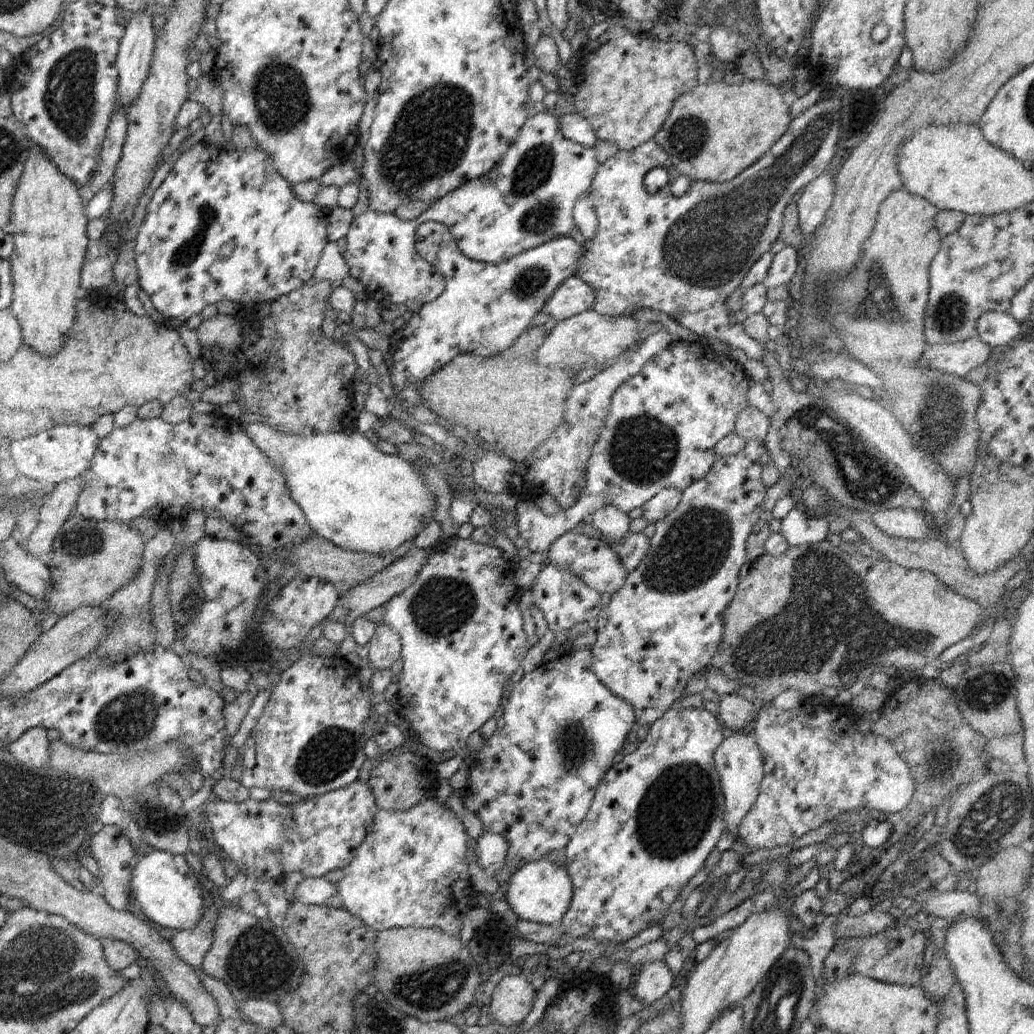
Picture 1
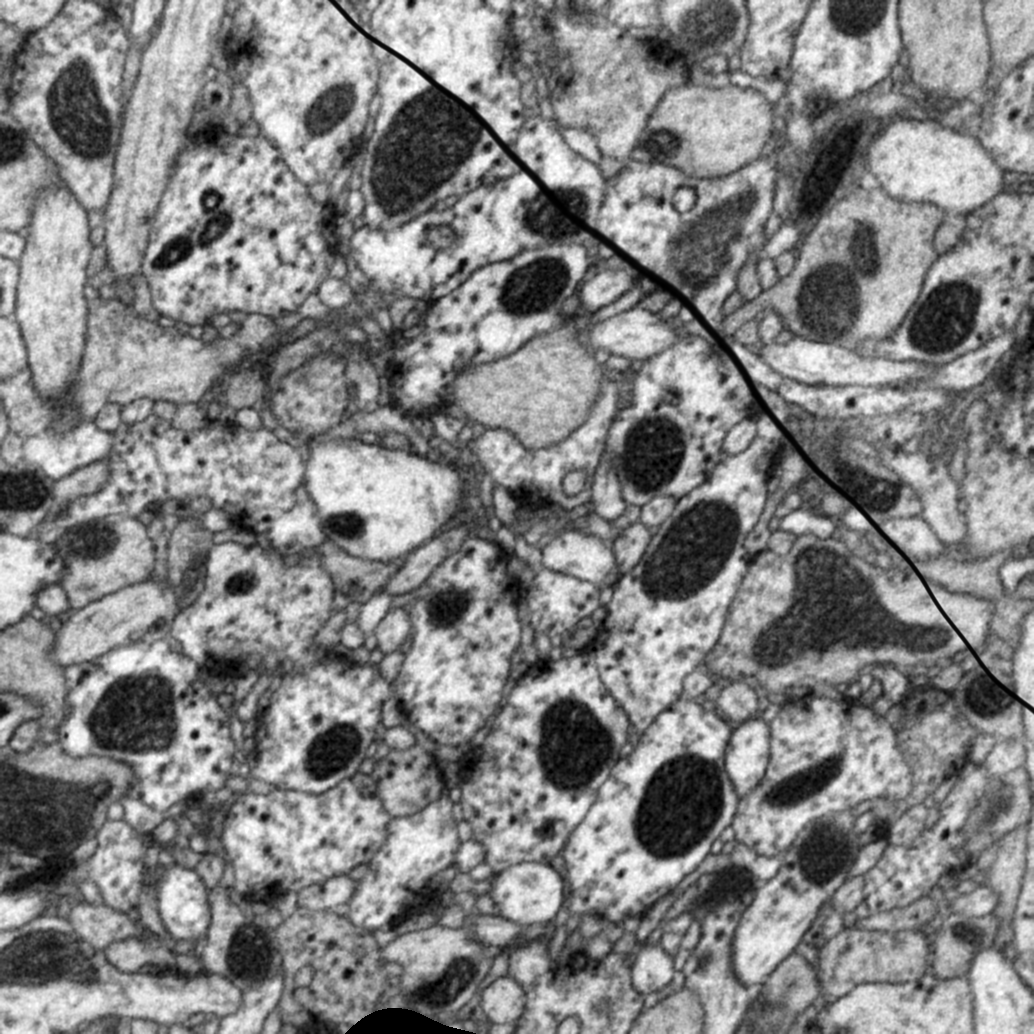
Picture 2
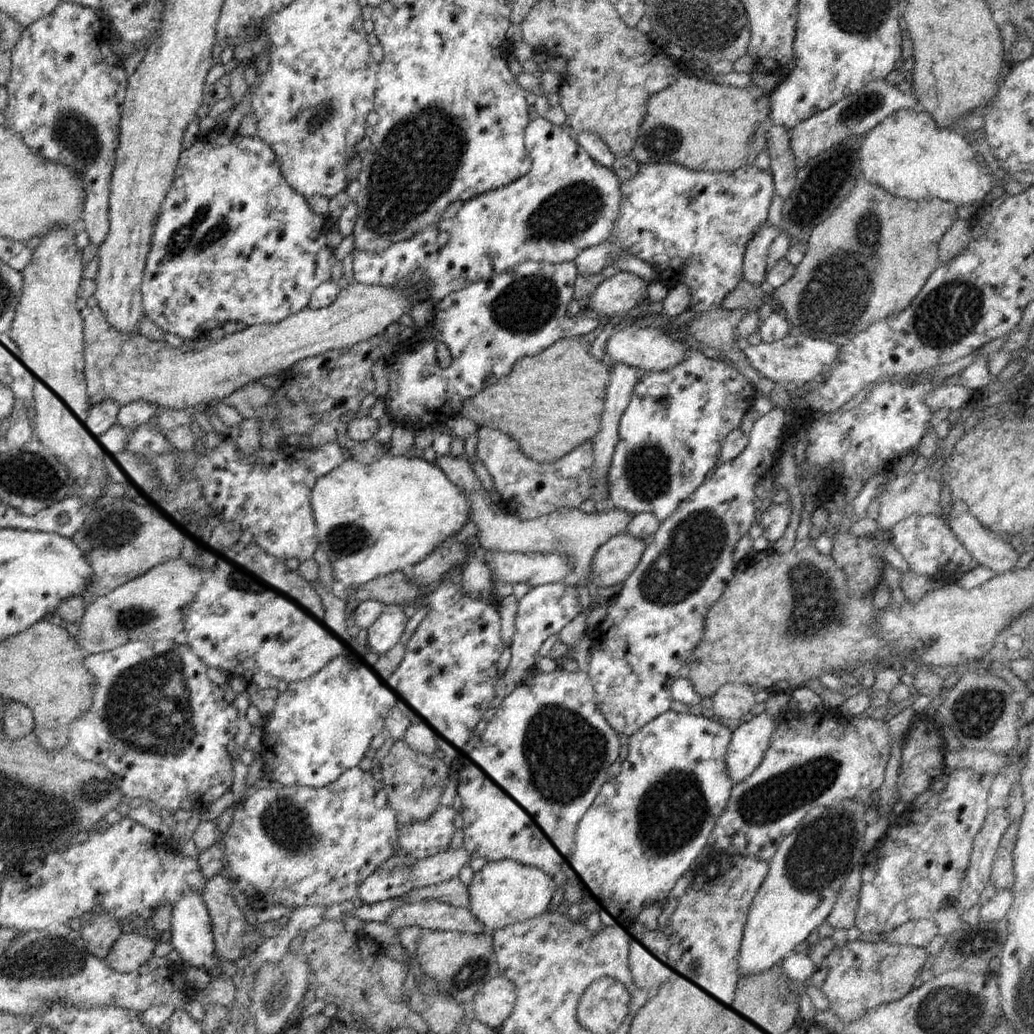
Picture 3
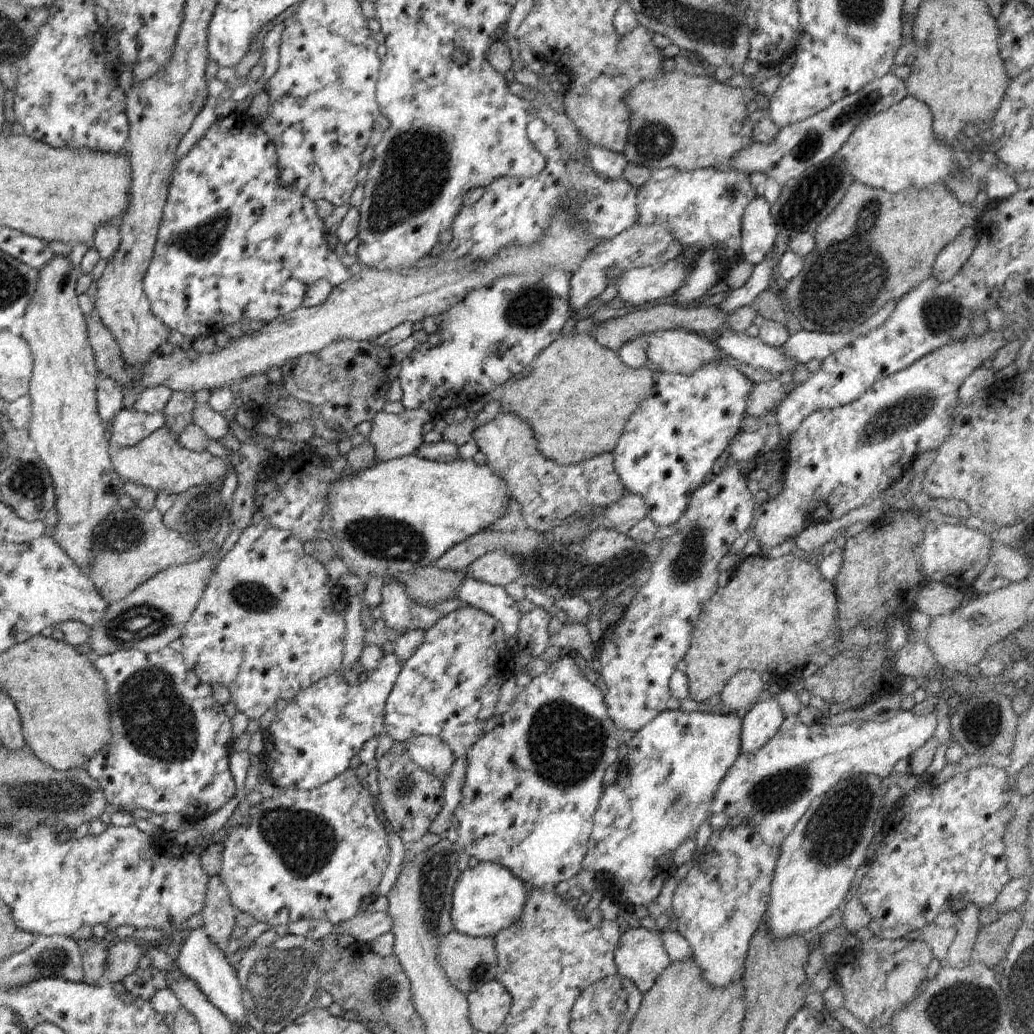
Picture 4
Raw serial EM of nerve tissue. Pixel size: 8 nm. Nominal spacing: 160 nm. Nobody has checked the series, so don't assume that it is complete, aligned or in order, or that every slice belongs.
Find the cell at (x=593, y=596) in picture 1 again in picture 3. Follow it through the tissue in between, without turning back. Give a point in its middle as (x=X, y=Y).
(x=546, y=609)

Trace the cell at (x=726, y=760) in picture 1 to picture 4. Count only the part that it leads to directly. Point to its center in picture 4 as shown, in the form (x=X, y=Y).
(x=763, y=722)

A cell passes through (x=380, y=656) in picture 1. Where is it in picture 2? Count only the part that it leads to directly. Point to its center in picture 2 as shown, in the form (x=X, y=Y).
(x=391, y=634)

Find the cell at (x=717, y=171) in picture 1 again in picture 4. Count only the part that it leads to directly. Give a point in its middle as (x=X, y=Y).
(x=688, y=122)

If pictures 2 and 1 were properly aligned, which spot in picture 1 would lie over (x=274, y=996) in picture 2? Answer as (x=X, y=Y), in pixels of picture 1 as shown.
(x=273, y=997)

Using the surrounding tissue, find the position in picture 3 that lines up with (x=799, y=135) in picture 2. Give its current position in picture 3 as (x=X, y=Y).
(x=804, y=130)

